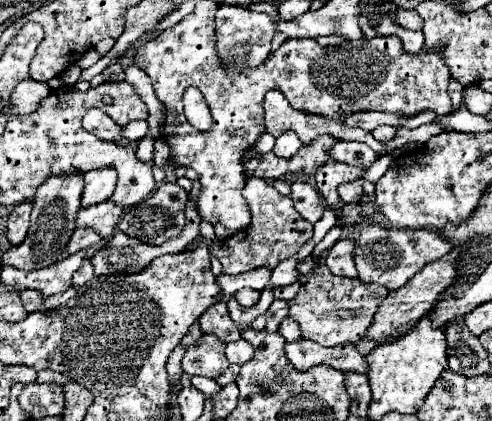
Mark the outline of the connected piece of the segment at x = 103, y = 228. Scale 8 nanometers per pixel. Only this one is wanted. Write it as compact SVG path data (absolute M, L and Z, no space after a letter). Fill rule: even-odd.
M106 199L104 203L96 203L92 207L82 207L78 211L76 227L86 227L90 225L96 229L102 237L110 237L120 223L120 217L124 213L124 207L112 203L112 199Z

